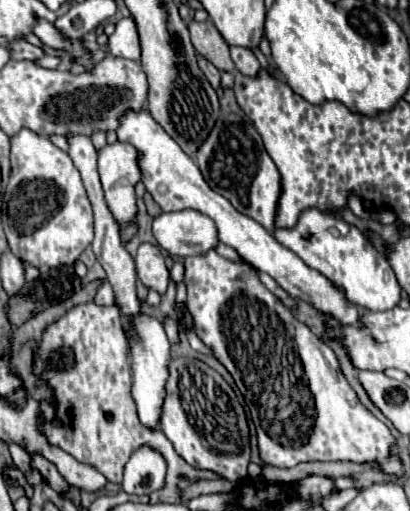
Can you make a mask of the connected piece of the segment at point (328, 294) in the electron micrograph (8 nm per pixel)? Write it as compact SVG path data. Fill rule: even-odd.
M141 110L141 112L127 112L121 118L121 126L117 130L117 138L119 142L129 142L133 144L141 154L141 180L147 188L147 192L153 196L153 200L159 204L159 208L163 212L175 212L175 210L197 210L205 216L209 216L219 230L219 242L233 246L239 256L253 264L257 270L267 272L269 276L273 276L277 280L277 284L287 290L291 296L311 304L317 312L337 320L343 326L361 326L361 312L355 304L351 304L345 294L341 294L341 290L337 290L337 286L333 286L333 282L329 282L323 274L319 274L317 270L309 268L305 262L301 262L301 258L297 258L297 254L293 254L289 248L285 248L283 244L279 244L271 232L267 232L259 222L255 222L253 218L237 212L231 202L227 198L223 198L221 194L213 192L207 182L203 180L199 168L195 166L193 158L189 158L179 144L151 118L149 110Z

